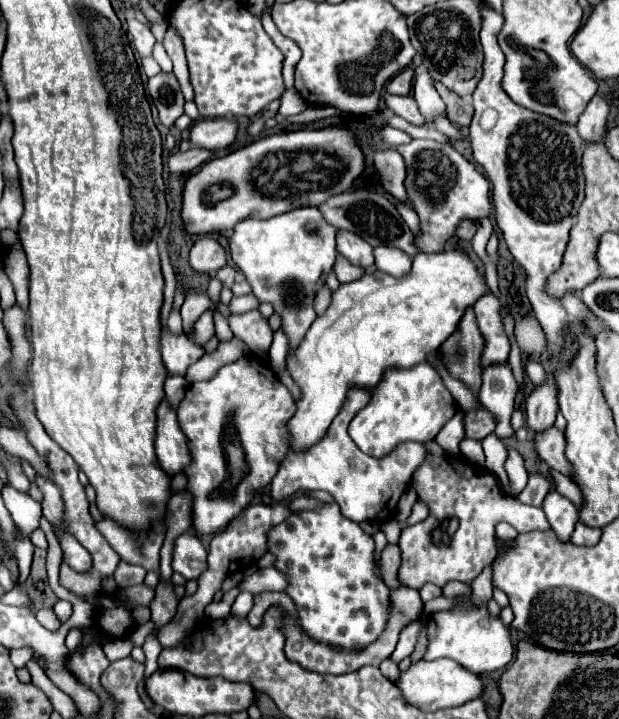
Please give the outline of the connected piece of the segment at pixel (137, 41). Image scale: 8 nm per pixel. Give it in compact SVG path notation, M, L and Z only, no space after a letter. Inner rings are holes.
M128 18L128 33L131 35L132 43L135 50L142 56L152 56L152 48L156 44L156 38L152 36L152 32L142 24L138 22L136 18Z

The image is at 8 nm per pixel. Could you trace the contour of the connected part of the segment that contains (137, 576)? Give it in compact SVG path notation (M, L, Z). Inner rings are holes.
M120 560L118 570L116 570L116 582L118 586L134 586L134 584L142 584L146 576L146 570L142 566L134 566L134 564L126 564L124 560Z

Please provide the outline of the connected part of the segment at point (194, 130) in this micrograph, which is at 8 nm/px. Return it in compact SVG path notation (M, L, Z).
M234 118L200 120L190 128L190 142L212 152L228 148L238 132L238 122Z

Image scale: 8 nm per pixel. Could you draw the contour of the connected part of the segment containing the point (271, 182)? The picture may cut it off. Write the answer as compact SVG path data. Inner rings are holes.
M328 126L318 130L294 130L284 134L272 134L254 140L252 144L230 152L228 156L210 160L202 166L200 172L188 178L184 190L184 208L182 220L186 232L190 234L212 234L212 232L228 232L240 220L246 218L272 218L294 208L302 206L318 206L326 202L330 196L338 196L346 192L356 178L366 170L364 152L356 140L356 134L346 126ZM222 190L230 190L224 194Z

